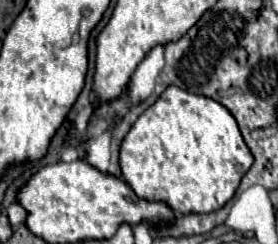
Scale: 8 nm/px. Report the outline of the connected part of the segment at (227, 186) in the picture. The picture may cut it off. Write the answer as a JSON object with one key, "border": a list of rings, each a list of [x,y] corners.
{"border":[[[169,86],[123,138],[119,164],[123,180],[139,198],[167,202],[181,214],[207,214],[233,198],[243,174],[253,164],[253,156],[225,106]]]}

